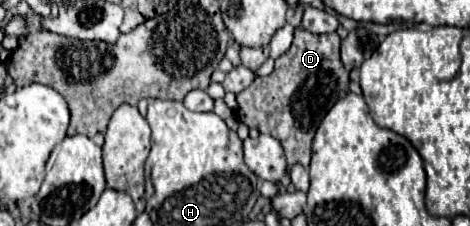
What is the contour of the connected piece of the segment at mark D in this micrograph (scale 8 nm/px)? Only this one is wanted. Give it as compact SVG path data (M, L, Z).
M303 28L295 30L289 52L275 60L275 70L237 94L237 118L247 128L257 128L261 134L277 138L285 150L287 172L295 164L309 166L311 142L319 122L331 106L349 92L349 72L339 58L341 38L337 34L309 34Z

